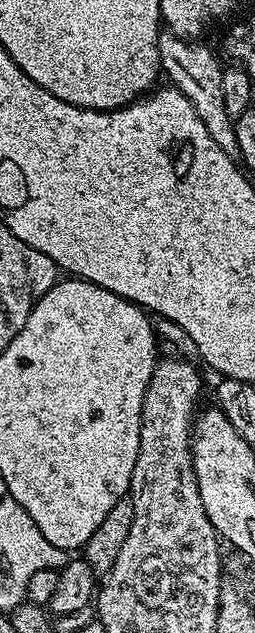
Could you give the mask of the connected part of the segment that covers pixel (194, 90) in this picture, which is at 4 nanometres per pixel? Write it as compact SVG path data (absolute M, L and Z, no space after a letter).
M163 32L159 35L159 65L166 81L172 86L176 86L185 96L189 96L189 104L197 108L197 116L201 116L201 124L209 128L209 136L217 140L217 144L222 150L231 152L235 150L235 123L225 112L224 104L221 101L221 76L223 75L224 63L219 62L219 58L207 46L202 46L199 40L188 40L186 37Z

